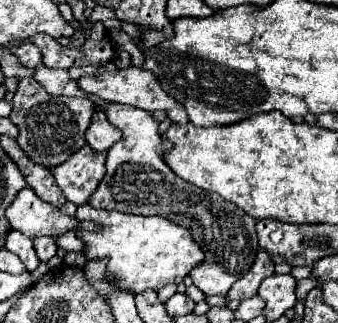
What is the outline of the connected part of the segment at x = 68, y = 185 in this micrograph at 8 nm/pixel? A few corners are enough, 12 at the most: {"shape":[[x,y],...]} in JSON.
{"shape":[[83,146],[53,170],[67,200],[89,200],[107,152]]}

